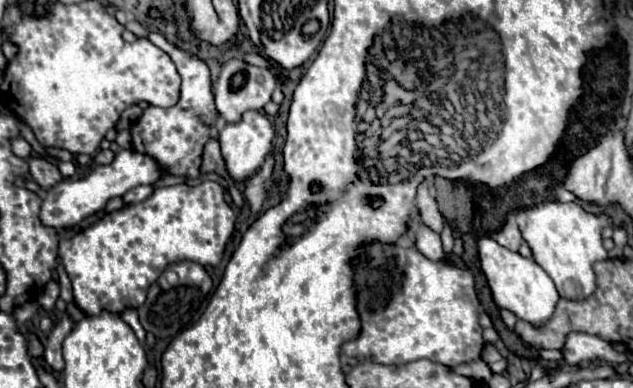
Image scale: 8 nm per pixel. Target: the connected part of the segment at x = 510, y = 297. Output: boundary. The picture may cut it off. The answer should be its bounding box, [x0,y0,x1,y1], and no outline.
[478,237,560,327]

